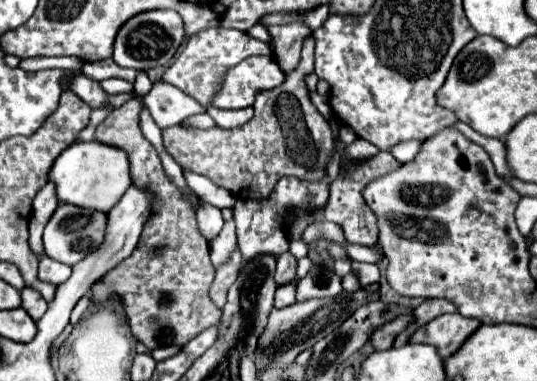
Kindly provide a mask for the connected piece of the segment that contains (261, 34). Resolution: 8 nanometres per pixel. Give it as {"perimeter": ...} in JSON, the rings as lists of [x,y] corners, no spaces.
{"perimeter":[[[257,24],[257,26],[253,26],[253,28],[247,30],[247,32],[249,32],[249,36],[253,36],[253,38],[265,42],[267,46],[271,46],[271,52],[273,52],[273,42],[269,42],[269,32],[267,32],[267,28],[265,28],[263,24]]]}

